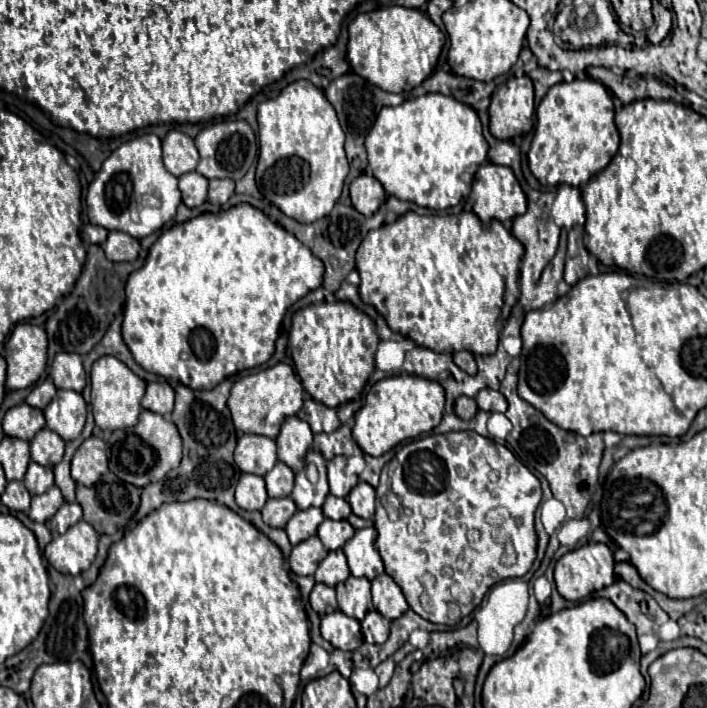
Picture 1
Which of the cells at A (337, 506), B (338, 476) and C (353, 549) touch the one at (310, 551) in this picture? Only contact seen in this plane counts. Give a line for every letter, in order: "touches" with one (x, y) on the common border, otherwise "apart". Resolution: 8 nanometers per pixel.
A: apart
B: apart
C: apart

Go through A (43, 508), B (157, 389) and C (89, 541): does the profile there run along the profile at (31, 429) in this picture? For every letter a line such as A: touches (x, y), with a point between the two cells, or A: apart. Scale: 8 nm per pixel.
A: apart
B: apart
C: apart

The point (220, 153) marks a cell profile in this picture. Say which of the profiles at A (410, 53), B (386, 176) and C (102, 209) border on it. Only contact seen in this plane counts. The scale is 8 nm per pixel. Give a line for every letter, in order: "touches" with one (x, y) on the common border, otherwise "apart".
A: apart
B: apart
C: apart

